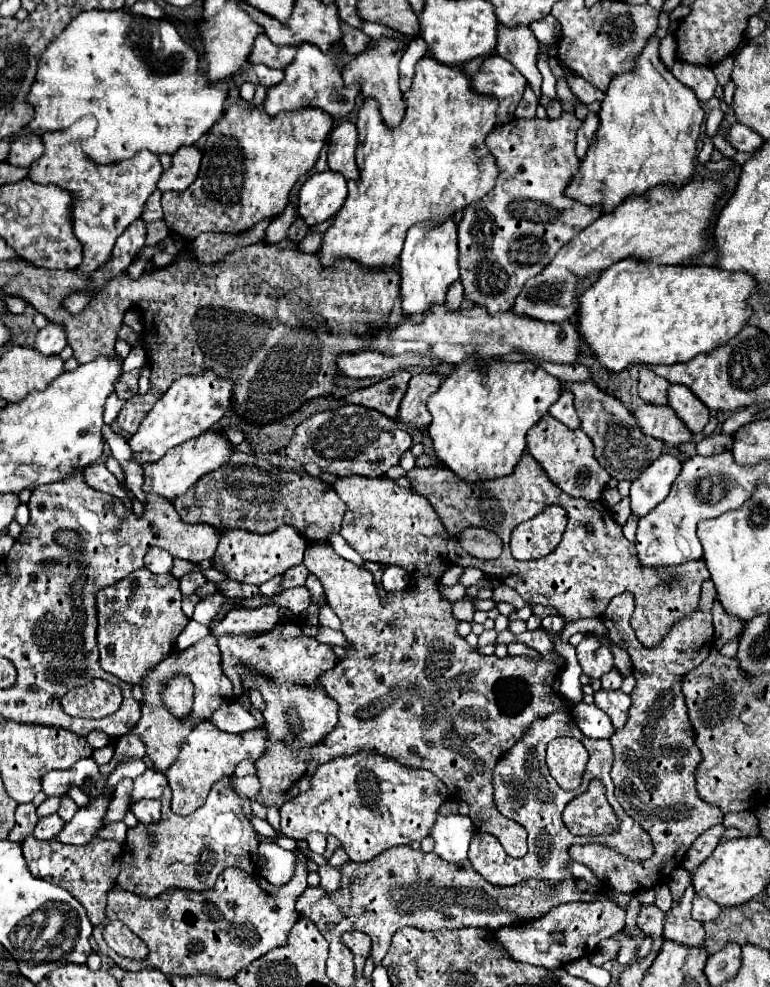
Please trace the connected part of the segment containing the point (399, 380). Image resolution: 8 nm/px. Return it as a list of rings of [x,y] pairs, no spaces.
[[[400,370],[398,374],[378,382],[374,386],[354,390],[346,400],[348,400],[348,404],[360,404],[366,408],[374,408],[388,418],[396,418],[396,412],[398,412],[400,402],[408,388],[408,380],[410,380],[410,372]]]

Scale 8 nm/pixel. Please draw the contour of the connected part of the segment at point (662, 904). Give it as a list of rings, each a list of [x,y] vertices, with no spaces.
[[[658,884],[658,886],[655,886],[653,889],[655,891],[655,905],[664,913],[666,913],[670,910],[673,903],[672,895],[668,885]]]

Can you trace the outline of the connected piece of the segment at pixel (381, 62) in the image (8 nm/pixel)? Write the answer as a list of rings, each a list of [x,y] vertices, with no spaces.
[[[380,38],[376,40],[376,44],[362,52],[362,54],[356,54],[350,64],[346,66],[346,70],[342,72],[342,78],[344,78],[344,86],[350,86],[354,82],[360,84],[360,94],[362,98],[378,98],[378,104],[380,104],[380,116],[384,118],[384,124],[388,128],[396,126],[402,122],[402,116],[404,116],[404,110],[406,110],[406,100],[404,96],[400,94],[398,90],[398,62],[400,62],[400,56],[404,54],[406,50],[406,44],[400,42],[400,40],[390,40],[390,38]]]

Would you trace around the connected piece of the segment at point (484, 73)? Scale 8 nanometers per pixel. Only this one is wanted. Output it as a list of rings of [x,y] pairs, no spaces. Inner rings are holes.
[[[488,56],[472,78],[472,90],[498,100],[498,126],[514,120],[514,110],[522,100],[526,78],[500,56]]]

